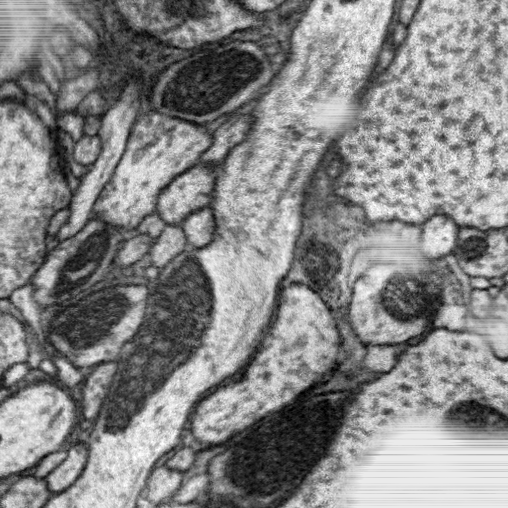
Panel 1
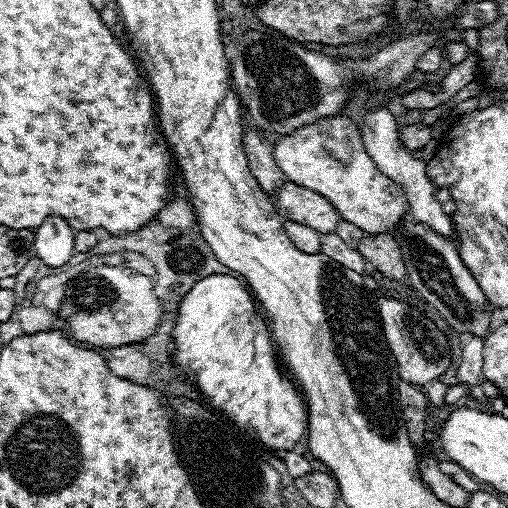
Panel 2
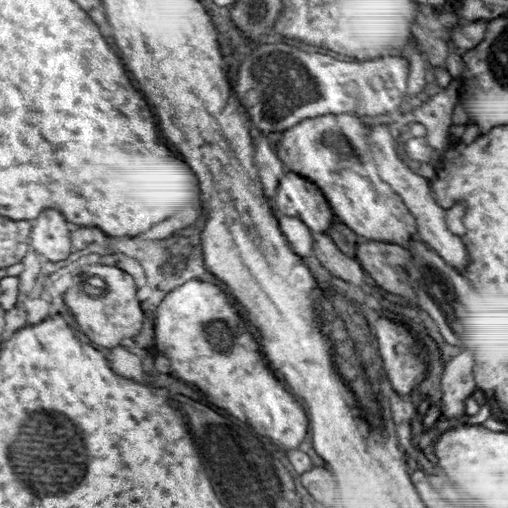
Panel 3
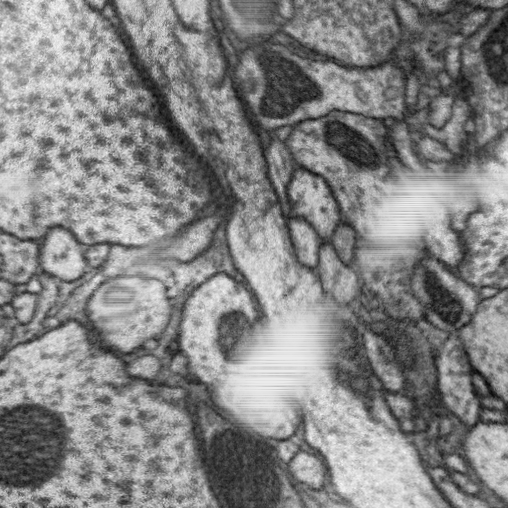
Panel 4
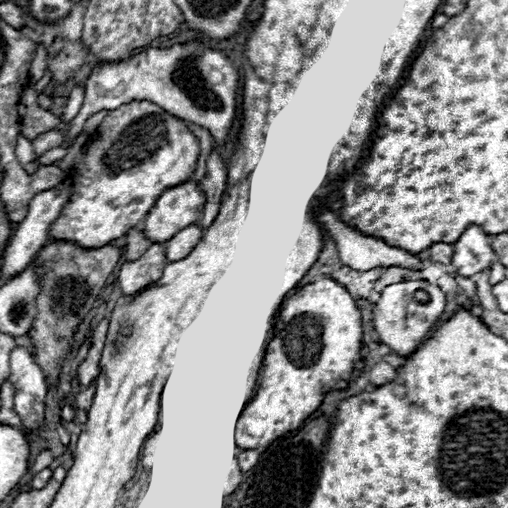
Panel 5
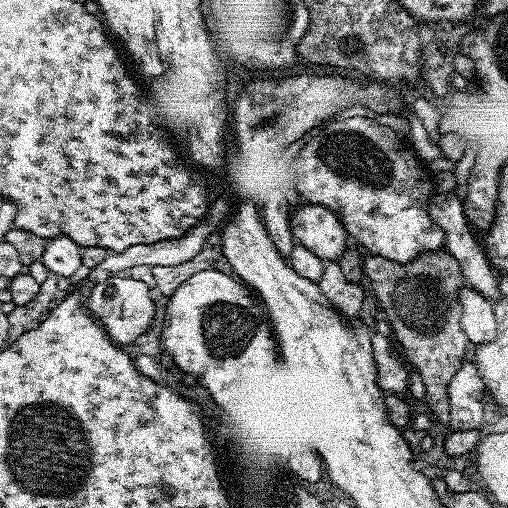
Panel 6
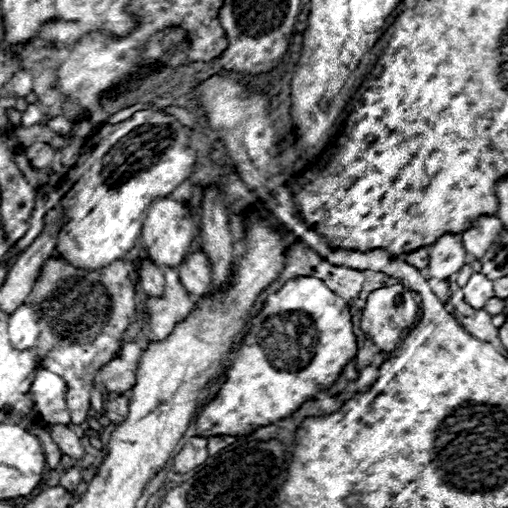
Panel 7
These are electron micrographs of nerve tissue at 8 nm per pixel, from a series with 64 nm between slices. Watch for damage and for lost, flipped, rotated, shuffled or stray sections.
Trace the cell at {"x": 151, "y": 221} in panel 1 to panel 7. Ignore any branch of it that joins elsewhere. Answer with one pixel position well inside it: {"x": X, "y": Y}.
{"x": 150, "y": 278}

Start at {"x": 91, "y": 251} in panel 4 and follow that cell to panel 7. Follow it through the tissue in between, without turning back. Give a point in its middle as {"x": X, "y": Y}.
{"x": 420, "y": 258}

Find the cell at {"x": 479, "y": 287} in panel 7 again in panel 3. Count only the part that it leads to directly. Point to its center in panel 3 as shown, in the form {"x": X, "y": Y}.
{"x": 9, "y": 285}

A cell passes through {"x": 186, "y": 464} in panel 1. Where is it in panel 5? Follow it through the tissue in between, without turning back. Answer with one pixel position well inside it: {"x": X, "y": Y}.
{"x": 246, "y": 459}

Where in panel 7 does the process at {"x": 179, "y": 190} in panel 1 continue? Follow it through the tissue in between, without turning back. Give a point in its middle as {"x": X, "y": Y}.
{"x": 165, "y": 232}

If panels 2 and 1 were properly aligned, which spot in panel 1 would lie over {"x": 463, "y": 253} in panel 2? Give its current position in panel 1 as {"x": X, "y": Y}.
{"x": 40, "y": 260}

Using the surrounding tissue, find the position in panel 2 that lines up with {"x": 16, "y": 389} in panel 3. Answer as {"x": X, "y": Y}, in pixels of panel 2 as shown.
{"x": 12, "y": 391}

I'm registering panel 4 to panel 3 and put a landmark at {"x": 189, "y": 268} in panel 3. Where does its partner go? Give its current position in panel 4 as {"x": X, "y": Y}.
{"x": 215, "y": 264}

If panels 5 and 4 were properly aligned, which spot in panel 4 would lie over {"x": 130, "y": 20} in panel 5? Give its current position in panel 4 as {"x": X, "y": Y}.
{"x": 350, "y": 38}

